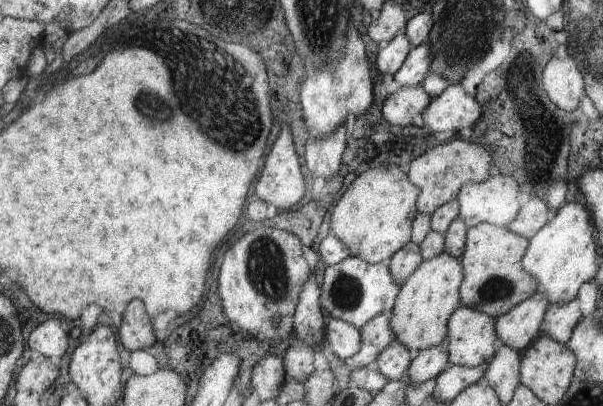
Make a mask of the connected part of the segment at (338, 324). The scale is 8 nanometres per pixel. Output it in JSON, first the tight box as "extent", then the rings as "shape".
{"extent":[325,318,363,360],"shape":[[[331,318],[327,324],[325,338],[333,350],[333,354],[341,360],[355,356],[363,348],[363,332],[351,322]]]}

